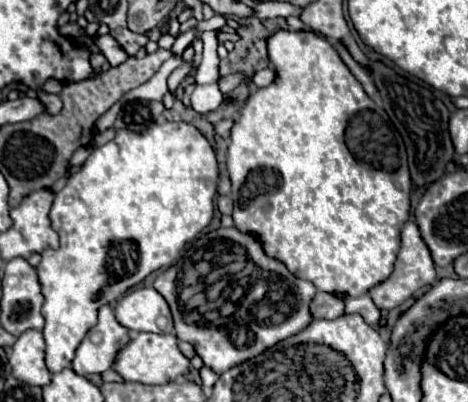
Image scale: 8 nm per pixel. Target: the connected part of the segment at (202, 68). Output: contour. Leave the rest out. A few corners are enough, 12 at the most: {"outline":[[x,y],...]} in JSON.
{"outline":[[225,25],[201,33],[203,61],[195,73],[197,83],[217,83],[221,32]]}

